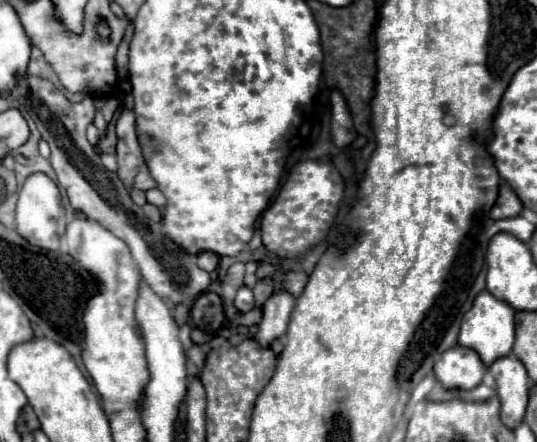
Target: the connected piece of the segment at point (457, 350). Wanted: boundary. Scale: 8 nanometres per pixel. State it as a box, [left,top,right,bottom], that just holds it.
[433,344,487,390]

